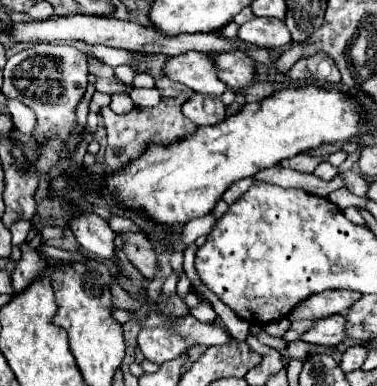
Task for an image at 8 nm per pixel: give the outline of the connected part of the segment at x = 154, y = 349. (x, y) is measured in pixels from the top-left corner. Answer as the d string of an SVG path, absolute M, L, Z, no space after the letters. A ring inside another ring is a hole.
M185 315L185 317L176 318L174 321L163 323L163 327L153 327L153 329L141 329L139 337L137 337L137 343L139 343L139 349L141 353L161 365L165 361L171 361L171 359L177 359L179 355L183 355L185 351L189 351L191 347L195 345L203 345L203 347L211 347L211 345L223 345L227 343L231 337L229 333L219 325L219 323L201 323L197 321L193 315Z

